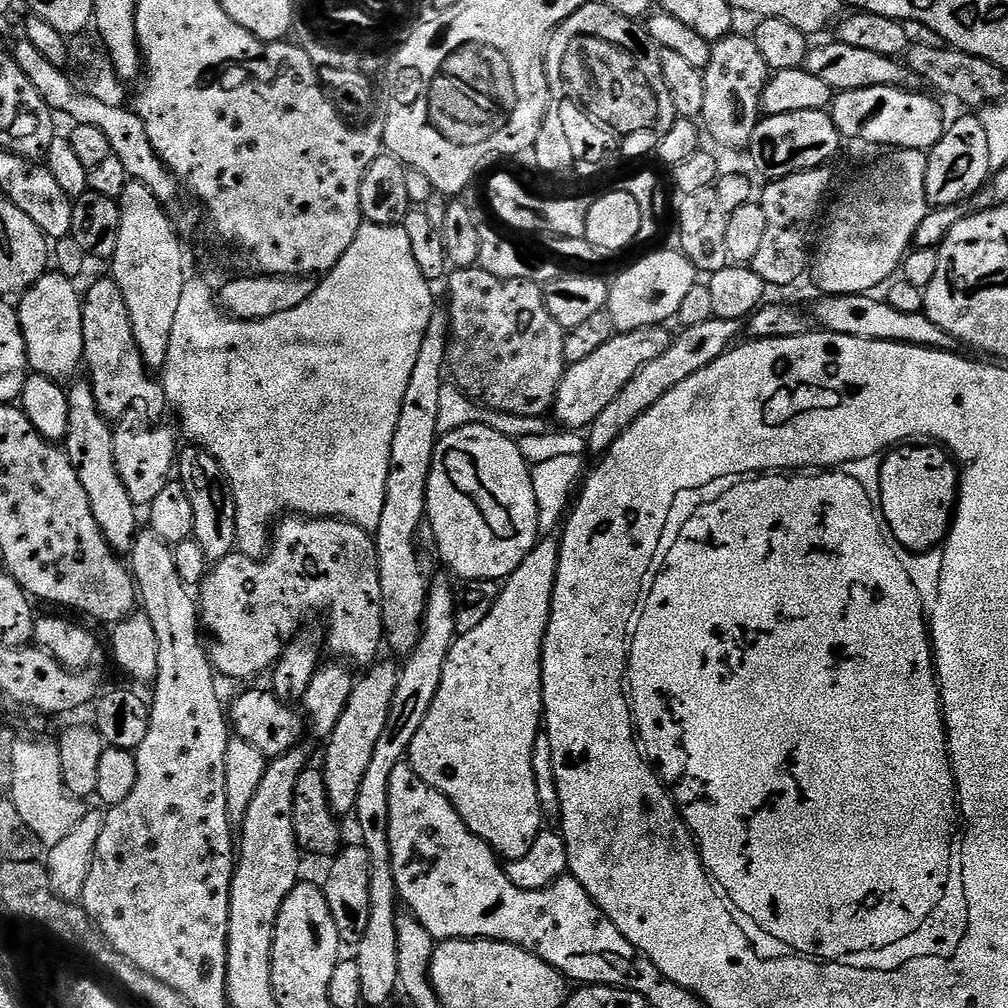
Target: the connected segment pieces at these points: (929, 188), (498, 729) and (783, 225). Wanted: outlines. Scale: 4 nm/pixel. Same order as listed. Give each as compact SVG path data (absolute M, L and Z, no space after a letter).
M964 114L949 123L943 138L928 152L926 166L926 198L932 208L955 208L963 200L971 201L993 175L990 145L979 115Z
M541 538L530 550L530 554L514 570L507 580L503 581L498 602L494 602L494 610L476 629L462 632L452 643L450 654L446 658L446 666L442 670L442 682L438 686L438 694L434 694L434 702L430 706L430 714L426 714L426 722L422 722L422 730L414 734L414 742L410 746L406 760L412 769L430 786L434 786L458 810L462 822L466 822L468 829L478 838L482 838L492 847L492 851L499 854L505 861L517 860L534 846L534 838L542 830L542 813L538 802L538 786L534 786L534 746L536 739L542 735L542 721L544 718L544 691L542 690L542 650L544 649L544 635L548 629L548 619L552 609L552 591L556 581L556 571L560 561L560 541L553 538Z
M831 167L811 168L805 172L800 172L796 176L787 176L781 180L774 180L765 183L764 193L759 193L758 203L762 210L766 210L766 234L758 250L754 254L750 267L756 271L758 278L764 280L765 285L776 288L788 288L795 280L805 279L810 268L810 246L808 250L808 239L812 236L812 227L816 224L816 219L820 216L820 207L824 204L824 199L828 196L828 191L832 188Z

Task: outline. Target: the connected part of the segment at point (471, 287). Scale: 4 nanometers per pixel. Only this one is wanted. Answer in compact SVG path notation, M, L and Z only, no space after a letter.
M478 266L455 269L447 277L447 284L446 311L452 327L452 331L448 333L447 367L454 384L465 395L494 411L543 417L547 408L549 411L555 405L556 391L564 377L566 329L554 322L550 310L546 310L541 285L531 280L494 278L494 274L486 274L486 270Z

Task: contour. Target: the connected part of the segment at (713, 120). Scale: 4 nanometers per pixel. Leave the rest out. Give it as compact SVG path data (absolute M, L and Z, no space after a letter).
M751 35L723 36L712 44L710 62L702 70L706 82L706 103L702 105L702 128L720 144L728 148L747 149L756 125L762 119L760 99L768 84L768 63L758 54L758 46Z

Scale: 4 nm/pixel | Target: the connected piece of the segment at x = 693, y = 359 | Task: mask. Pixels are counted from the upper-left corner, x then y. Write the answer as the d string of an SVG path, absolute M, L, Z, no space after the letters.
M713 316L712 319L698 326L683 329L679 333L681 336L673 335L671 346L664 353L658 354L658 358L646 362L646 366L642 366L642 370L638 370L638 374L634 374L634 378L630 378L630 382L626 382L622 390L618 390L618 398L614 398L614 402L610 402L610 406L606 406L606 410L602 410L598 418L594 418L594 422L586 432L587 451L592 454L593 452L597 454L608 452L610 446L618 442L621 434L638 417L646 414L646 410L650 410L650 406L654 406L654 402L658 402L662 394L674 390L678 382L686 382L690 374L698 374L698 370L710 366L710 362L717 360L723 352L727 352L741 339L740 332L742 336L741 321L723 320Z

